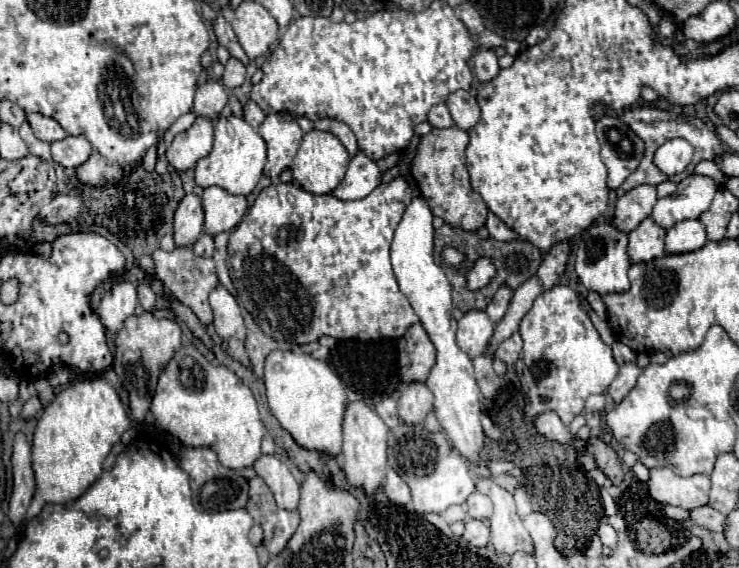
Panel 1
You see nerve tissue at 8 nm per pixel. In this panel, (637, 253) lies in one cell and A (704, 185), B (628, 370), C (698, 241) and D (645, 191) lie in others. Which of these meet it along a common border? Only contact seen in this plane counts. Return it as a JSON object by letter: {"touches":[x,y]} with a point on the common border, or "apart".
{"A":{"touches":[658,223]},"B":"apart","C":{"touches":[664,240]},"D":{"touches":[639,223]}}

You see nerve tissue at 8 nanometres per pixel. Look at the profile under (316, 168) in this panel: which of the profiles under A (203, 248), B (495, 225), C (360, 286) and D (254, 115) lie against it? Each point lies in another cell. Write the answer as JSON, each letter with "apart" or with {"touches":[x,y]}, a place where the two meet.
{"A":"apart","B":"apart","C":{"touches":[308,191]},"D":"apart"}

